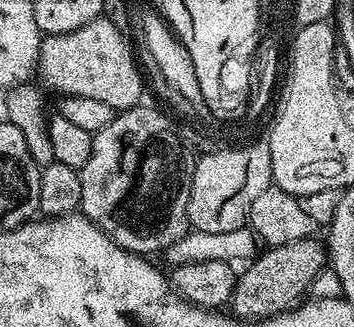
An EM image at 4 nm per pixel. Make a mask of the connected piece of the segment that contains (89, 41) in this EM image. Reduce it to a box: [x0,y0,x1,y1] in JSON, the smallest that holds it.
[37,16,141,111]

